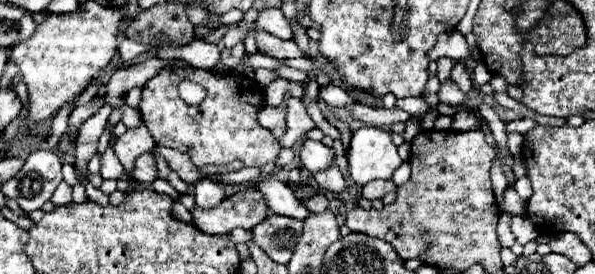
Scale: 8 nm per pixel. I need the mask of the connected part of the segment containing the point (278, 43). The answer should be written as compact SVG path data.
M263 30L257 32L257 46L263 52L267 52L269 56L279 58L279 60L281 58L303 58L305 56L293 40L283 40L283 38L277 38L277 36L263 32Z

